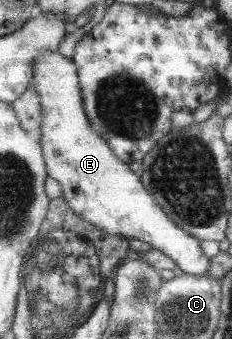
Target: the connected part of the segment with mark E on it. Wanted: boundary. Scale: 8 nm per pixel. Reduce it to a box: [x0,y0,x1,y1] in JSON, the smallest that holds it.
[32,50,211,275]

